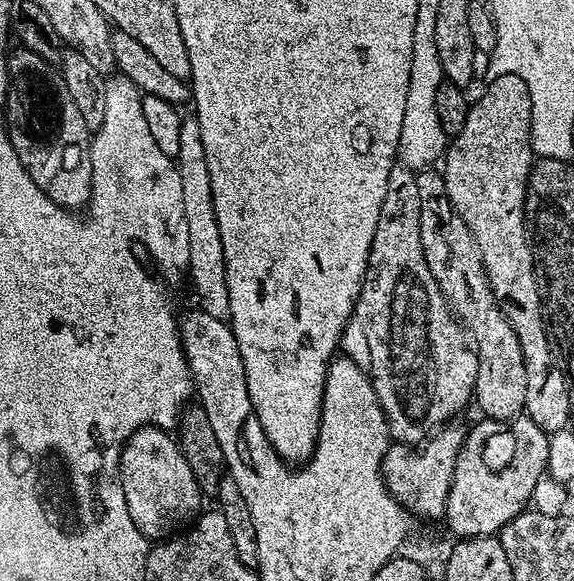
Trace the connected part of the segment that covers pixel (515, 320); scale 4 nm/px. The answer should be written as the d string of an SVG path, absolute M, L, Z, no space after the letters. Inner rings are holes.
M517 74L493 76L486 82L487 89L480 94L479 101L468 107L465 126L450 141L441 175L453 210L457 210L465 226L469 226L481 250L491 289L496 297L511 300L509 319L517 334L517 342L521 342L525 366L529 370L547 368L551 364L553 344L549 339L549 325L543 310L541 284L537 279L525 214L527 179L533 163L533 102L529 86Z

